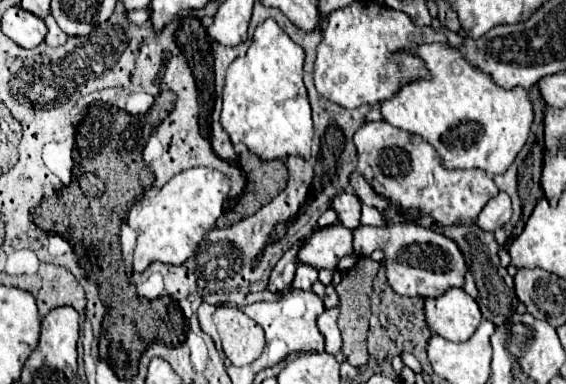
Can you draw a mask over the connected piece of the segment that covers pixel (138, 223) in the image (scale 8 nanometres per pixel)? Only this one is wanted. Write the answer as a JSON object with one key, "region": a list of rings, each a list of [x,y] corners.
{"region":[[[191,167],[177,173],[151,197],[143,197],[133,203],[127,213],[127,223],[137,233],[133,269],[143,271],[149,263],[161,261],[169,265],[181,265],[203,241],[205,233],[215,227],[217,217],[223,213],[223,203],[227,199],[231,181],[217,169]]]}

